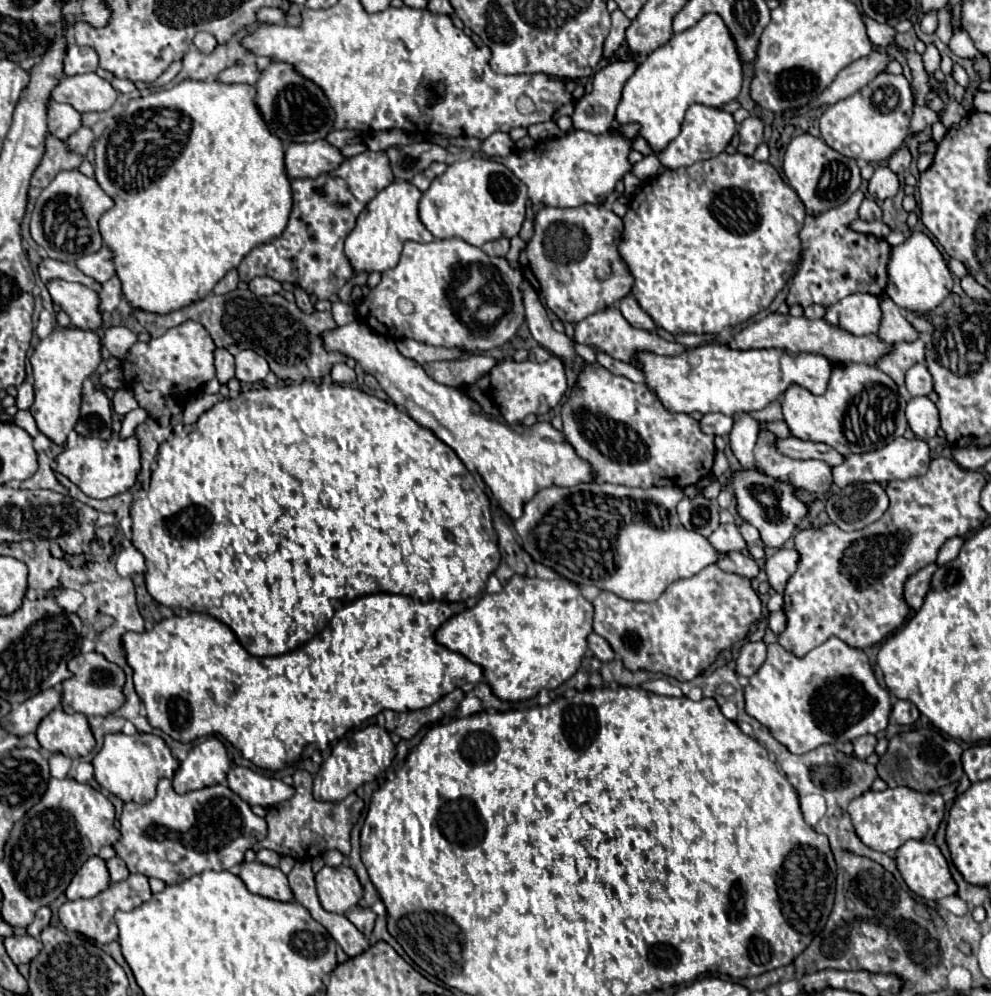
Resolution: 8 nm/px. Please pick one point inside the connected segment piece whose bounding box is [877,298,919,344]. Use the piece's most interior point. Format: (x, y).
(894, 328)

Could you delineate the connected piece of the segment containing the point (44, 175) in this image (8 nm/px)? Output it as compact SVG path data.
M49 134L47 140L45 140L43 160L37 166L37 170L33 172L31 188L47 186L47 182L51 182L51 178L55 178L55 174L59 174L61 170L75 170L75 168L81 166L83 160L85 160L85 156L73 152L67 146L67 142Z

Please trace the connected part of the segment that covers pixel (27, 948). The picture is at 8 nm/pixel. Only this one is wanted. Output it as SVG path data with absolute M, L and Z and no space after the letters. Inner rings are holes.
M9 936L3 940L9 958L19 964L29 964L41 950L41 942L31 936Z

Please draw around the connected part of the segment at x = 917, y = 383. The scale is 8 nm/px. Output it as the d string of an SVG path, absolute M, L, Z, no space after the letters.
M915 364L913 368L909 368L905 386L907 386L907 392L911 394L911 398L927 396L933 390L933 380L931 380L931 374L927 372L925 364Z

